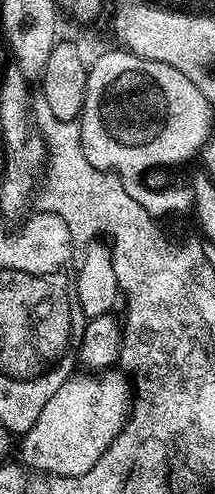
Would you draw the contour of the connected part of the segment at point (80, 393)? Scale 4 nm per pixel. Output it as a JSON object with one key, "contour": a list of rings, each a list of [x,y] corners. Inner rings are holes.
{"contour":[[[105,370],[99,374],[83,375],[73,375],[62,386],[58,386],[54,398],[50,398],[42,414],[38,414],[38,422],[34,422],[34,426],[30,426],[30,430],[23,433],[21,440],[24,441],[20,444],[19,459],[24,467],[33,473],[45,472],[48,478],[86,474],[102,458],[102,454],[128,421],[130,384],[123,371]]]}

